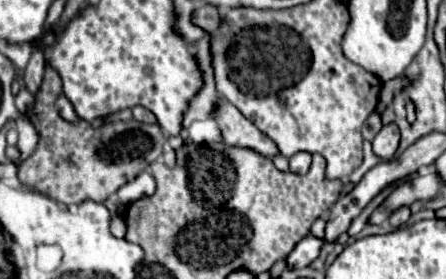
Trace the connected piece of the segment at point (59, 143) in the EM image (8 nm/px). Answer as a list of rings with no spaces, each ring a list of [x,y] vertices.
[[[45,67],[35,103],[25,113],[39,133],[39,143],[35,153],[21,163],[17,175],[19,183],[33,191],[43,191],[43,195],[65,205],[77,205],[87,199],[103,203],[163,153],[165,137],[159,125],[139,121],[115,121],[97,129],[93,129],[87,121],[79,121],[77,125],[67,123],[55,111],[55,99],[61,91],[63,87],[59,75],[55,75],[55,69]]]

